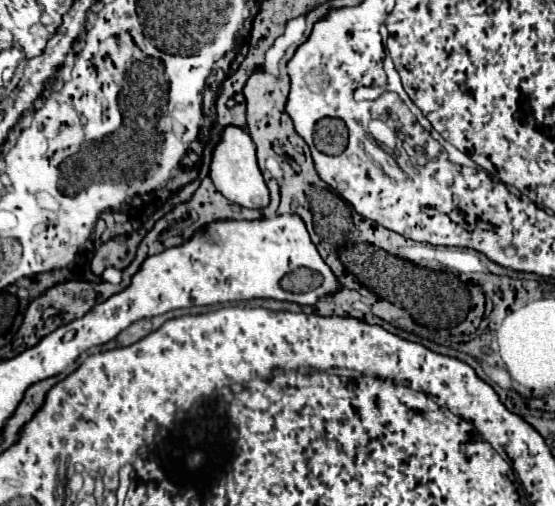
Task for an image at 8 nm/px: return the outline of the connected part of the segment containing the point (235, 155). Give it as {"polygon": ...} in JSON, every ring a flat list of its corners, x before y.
{"polygon":[[226,126,220,134,220,140,212,152,210,162,210,178,230,202,240,204,244,208,264,208,268,206,268,188,264,184,264,178,260,174,260,168,256,164,256,148,250,140,248,132,242,126]]}

